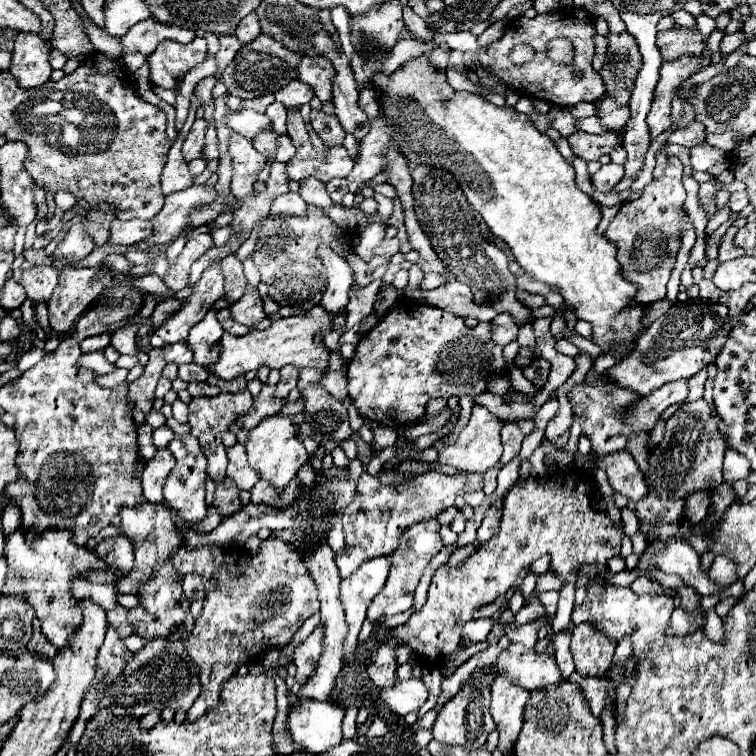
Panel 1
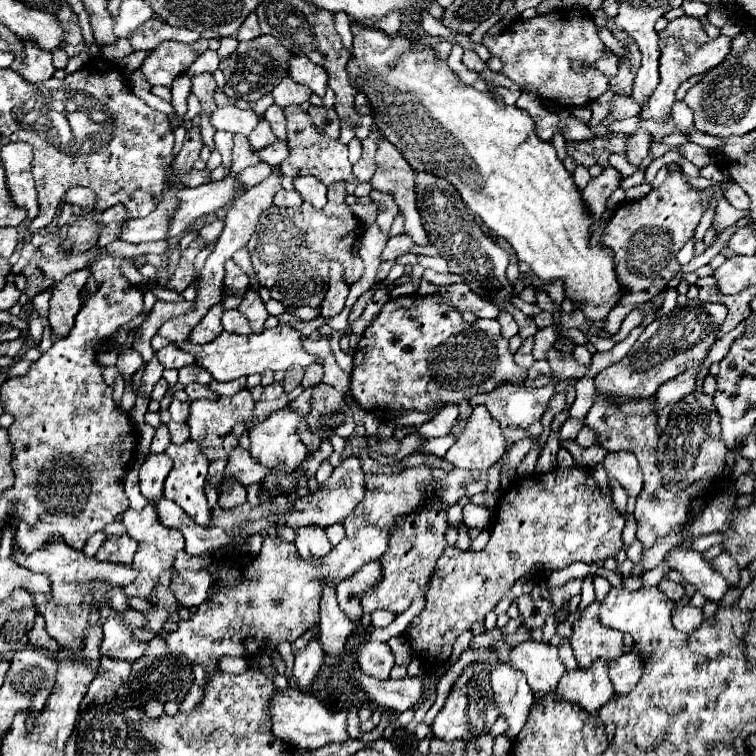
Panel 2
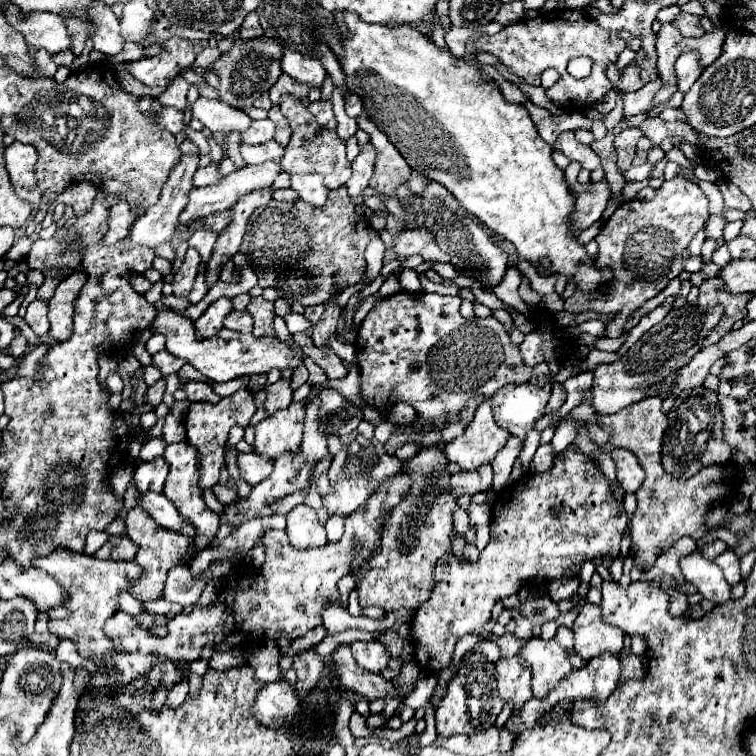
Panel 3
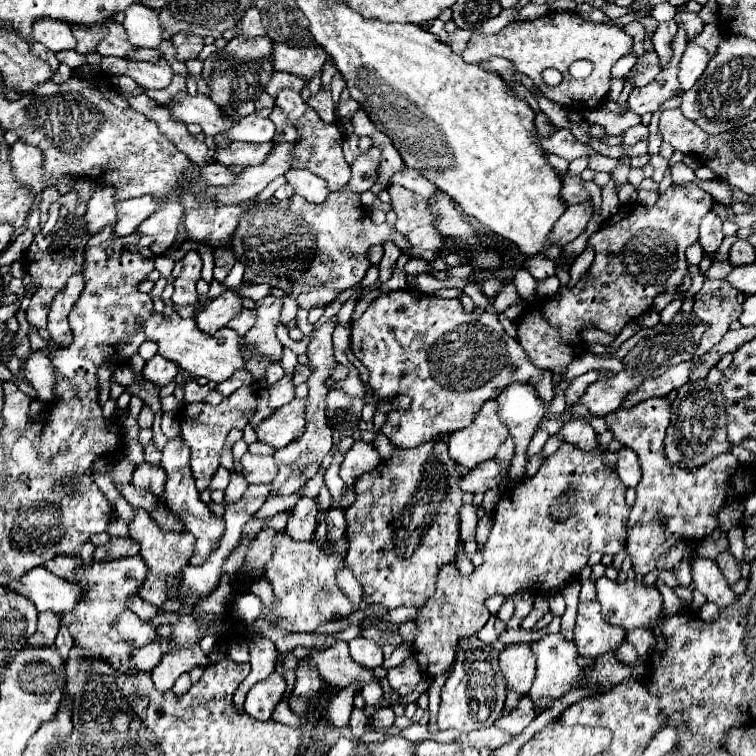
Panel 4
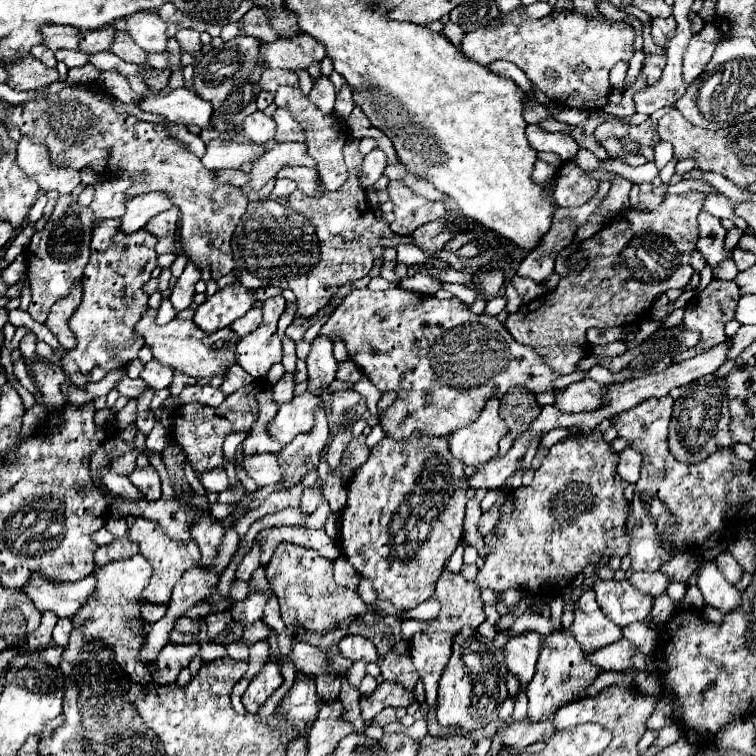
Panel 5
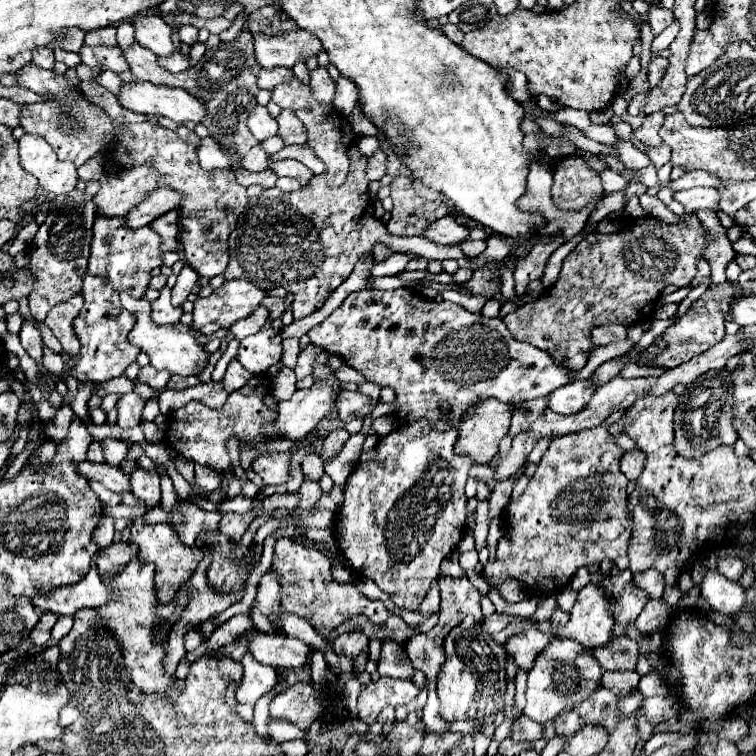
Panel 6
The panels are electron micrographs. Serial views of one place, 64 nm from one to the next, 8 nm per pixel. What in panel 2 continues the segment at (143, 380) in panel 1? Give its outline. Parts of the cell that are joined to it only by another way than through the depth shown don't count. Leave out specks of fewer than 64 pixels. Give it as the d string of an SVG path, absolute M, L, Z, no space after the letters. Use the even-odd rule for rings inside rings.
M156 356L146 364L146 368L144 368L144 376L142 376L142 386L138 388L138 392L140 394L144 394L144 396L150 396L150 392L152 392L152 388L154 388L154 384L162 378L164 372L164 368L160 366L160 362L156 360Z

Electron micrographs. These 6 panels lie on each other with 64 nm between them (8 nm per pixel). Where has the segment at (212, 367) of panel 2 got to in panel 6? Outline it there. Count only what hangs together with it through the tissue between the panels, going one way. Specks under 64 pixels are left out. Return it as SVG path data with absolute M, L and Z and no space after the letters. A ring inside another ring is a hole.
M126 290L120 292L120 302L122 306L134 314L136 324L128 334L128 342L136 344L144 354L148 354L150 364L156 370L168 370L170 374L180 374L180 376L190 376L196 374L196 368L206 366L208 354L202 350L202 344L198 342L198 332L184 326L184 324L174 324L174 326L160 326L152 322L150 318L150 302L144 298L134 298Z

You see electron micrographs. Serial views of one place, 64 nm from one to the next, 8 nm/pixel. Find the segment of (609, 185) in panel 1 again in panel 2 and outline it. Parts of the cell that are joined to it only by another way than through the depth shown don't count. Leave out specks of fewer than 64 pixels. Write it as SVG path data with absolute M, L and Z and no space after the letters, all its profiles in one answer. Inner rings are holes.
M608 168L600 176L592 178L588 186L582 190L582 200L592 220L602 218L602 214L606 212L606 200L618 188L618 184L620 184L620 174L614 168Z

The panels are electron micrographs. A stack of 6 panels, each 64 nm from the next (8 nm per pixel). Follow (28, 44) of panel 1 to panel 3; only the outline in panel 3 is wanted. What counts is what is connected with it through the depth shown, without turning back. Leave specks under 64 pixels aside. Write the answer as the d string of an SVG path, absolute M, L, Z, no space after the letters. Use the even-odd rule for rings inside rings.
M30 48L30 54L34 56L36 66L38 66L38 70L42 72L42 76L52 78L52 76L54 76L54 72L58 70L56 62L52 60L52 54L50 54L50 52L46 52L46 50L42 50L42 48Z

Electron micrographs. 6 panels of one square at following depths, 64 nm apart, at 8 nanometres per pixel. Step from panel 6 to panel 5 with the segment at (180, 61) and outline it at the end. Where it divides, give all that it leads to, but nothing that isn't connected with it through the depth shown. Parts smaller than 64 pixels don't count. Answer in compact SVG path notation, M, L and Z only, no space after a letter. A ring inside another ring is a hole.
M164 52L164 54L150 54L148 56L148 62L150 62L150 66L154 66L156 70L174 70L172 68L172 64L168 62L168 54Z

